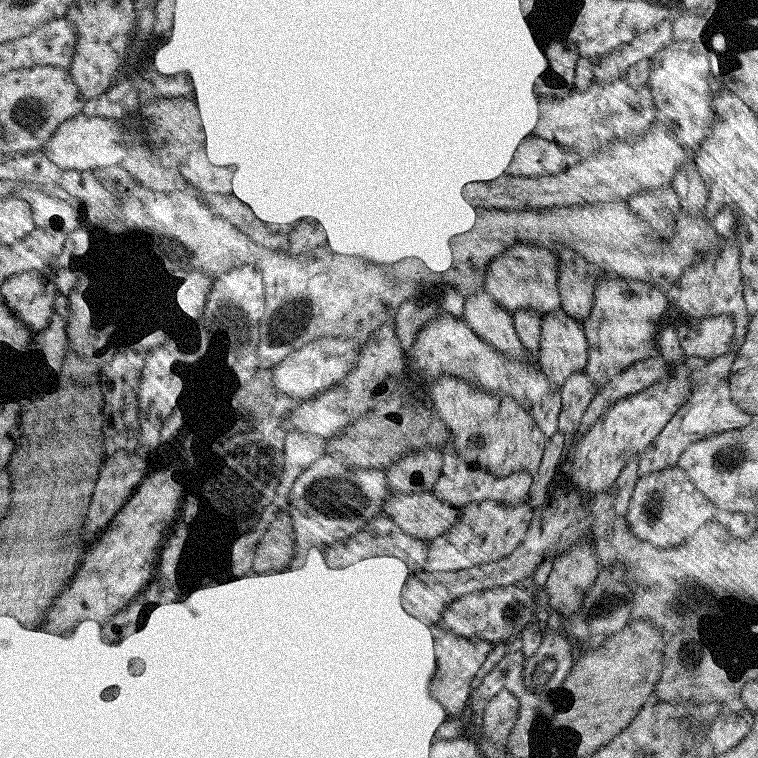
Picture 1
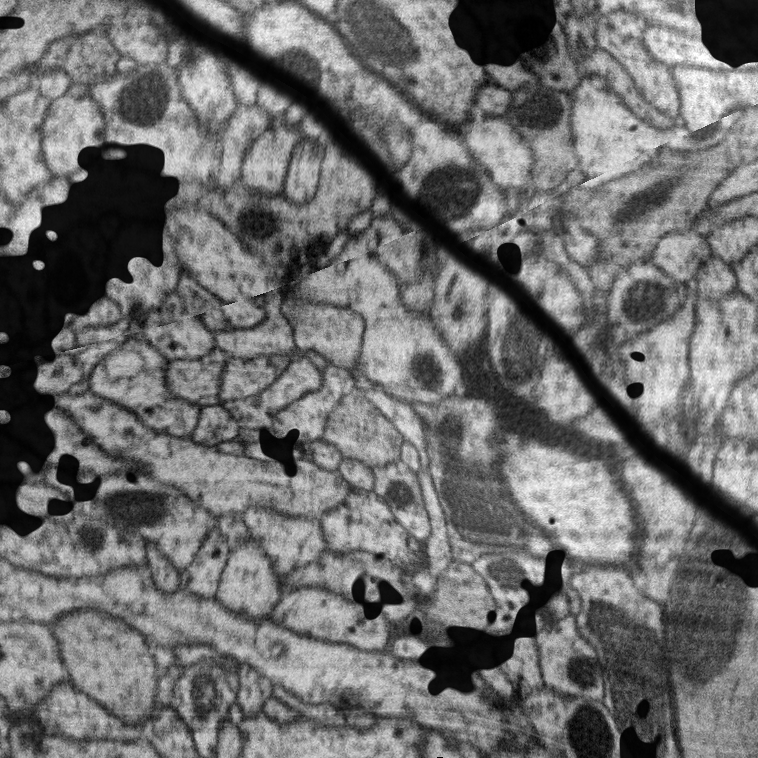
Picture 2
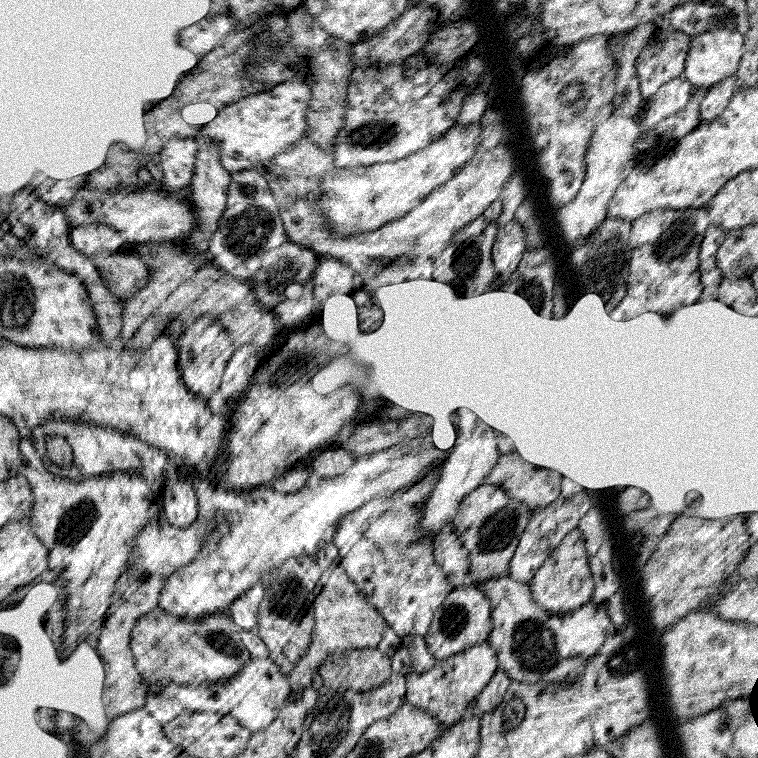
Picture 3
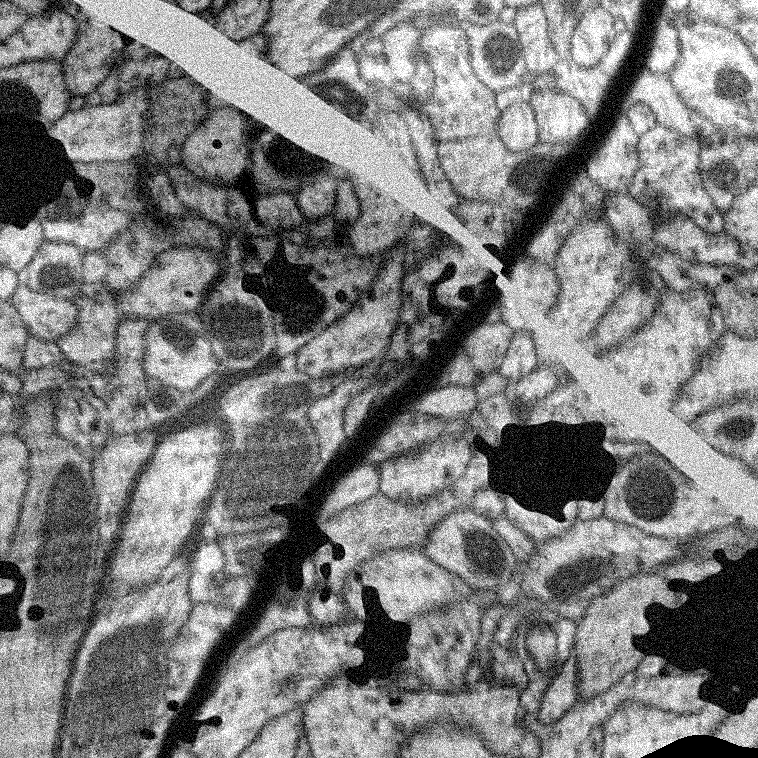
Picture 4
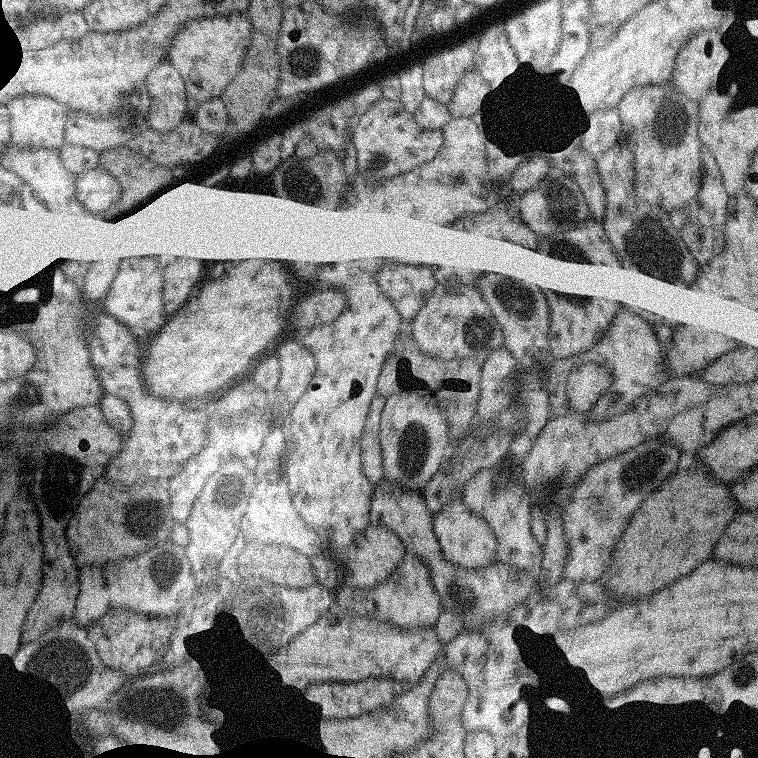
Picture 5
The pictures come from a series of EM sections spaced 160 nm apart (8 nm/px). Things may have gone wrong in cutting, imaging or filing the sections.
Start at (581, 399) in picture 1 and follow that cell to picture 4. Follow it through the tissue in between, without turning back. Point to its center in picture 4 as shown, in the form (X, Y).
(520, 360)

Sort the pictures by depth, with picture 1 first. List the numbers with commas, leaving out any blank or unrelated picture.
1, 4, 2, 5, 3

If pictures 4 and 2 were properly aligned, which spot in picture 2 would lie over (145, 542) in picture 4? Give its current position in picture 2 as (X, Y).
(627, 560)

